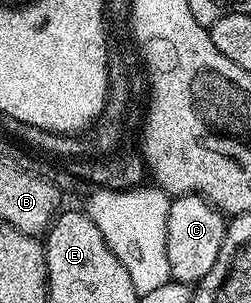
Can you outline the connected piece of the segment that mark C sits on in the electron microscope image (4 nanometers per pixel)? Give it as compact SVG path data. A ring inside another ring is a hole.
M175 196L168 210L168 230L166 231L166 249L168 250L168 270L175 284L197 285L198 281L212 270L216 254L226 237L228 220L213 204L201 196Z

